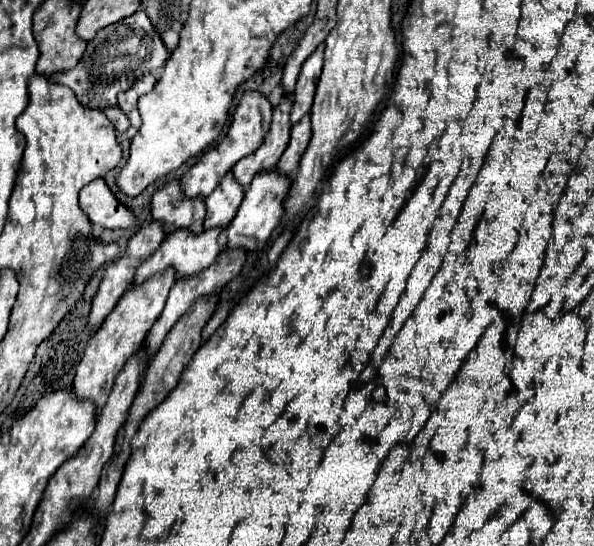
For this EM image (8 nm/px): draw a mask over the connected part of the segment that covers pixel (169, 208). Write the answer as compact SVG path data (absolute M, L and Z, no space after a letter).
M173 180L153 194L151 218L163 224L165 234L173 234L175 230L189 230L199 234L203 232L205 202L201 198L185 200L179 182Z

